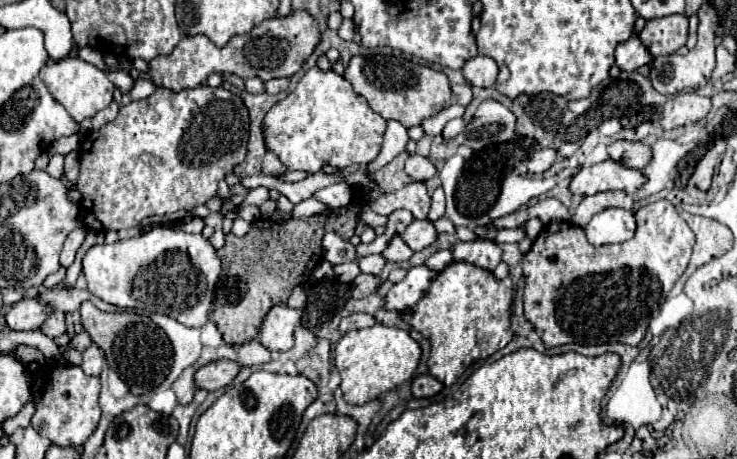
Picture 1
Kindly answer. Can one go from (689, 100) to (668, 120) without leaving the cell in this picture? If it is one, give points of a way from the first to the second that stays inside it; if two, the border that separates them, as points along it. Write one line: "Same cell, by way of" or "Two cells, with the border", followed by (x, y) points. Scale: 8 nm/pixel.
Same cell, by way of (679, 111)

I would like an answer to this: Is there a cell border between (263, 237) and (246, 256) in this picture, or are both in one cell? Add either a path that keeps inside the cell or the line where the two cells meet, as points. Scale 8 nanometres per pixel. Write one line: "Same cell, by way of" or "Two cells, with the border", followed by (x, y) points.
Same cell, by way of (256, 247)

